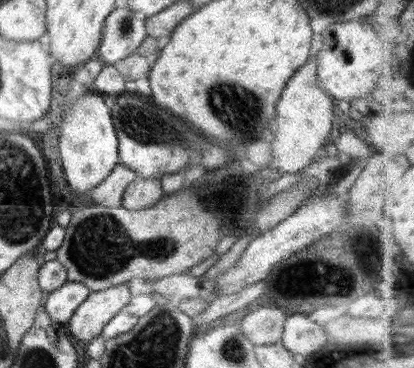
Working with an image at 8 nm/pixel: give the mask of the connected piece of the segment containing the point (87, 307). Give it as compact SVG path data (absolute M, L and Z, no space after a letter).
M125 283L91 293L67 322L70 336L86 345L92 342L101 334L104 325L129 303L132 296L129 288Z

